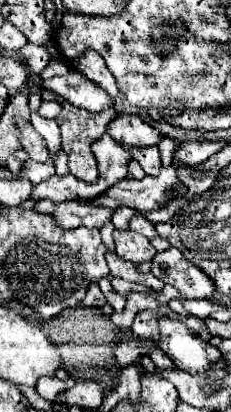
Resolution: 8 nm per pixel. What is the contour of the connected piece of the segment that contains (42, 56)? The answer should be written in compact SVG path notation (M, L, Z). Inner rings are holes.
M27 42L21 48L21 54L27 60L29 70L35 72L35 74L39 74L49 64L49 60L51 60L51 56L49 56L49 52L47 52L45 46L37 46L37 44L31 44L31 42Z

